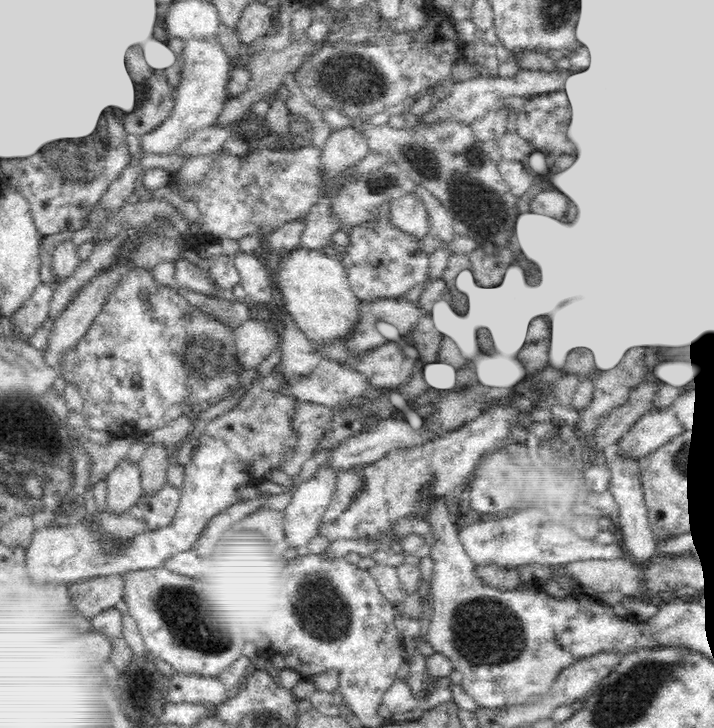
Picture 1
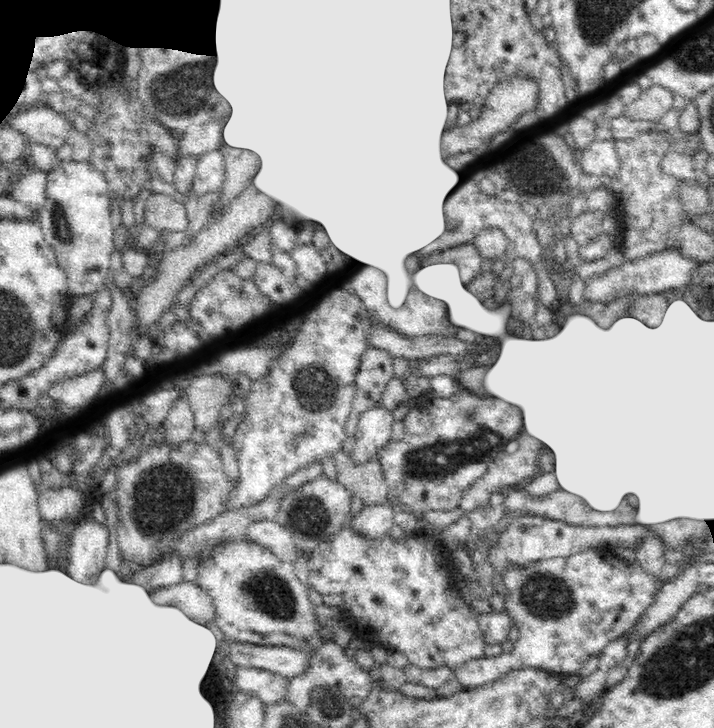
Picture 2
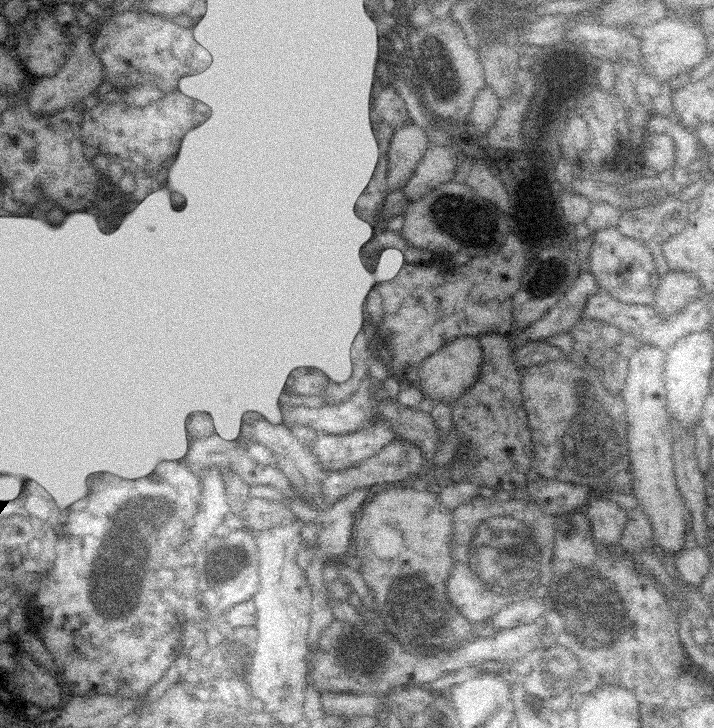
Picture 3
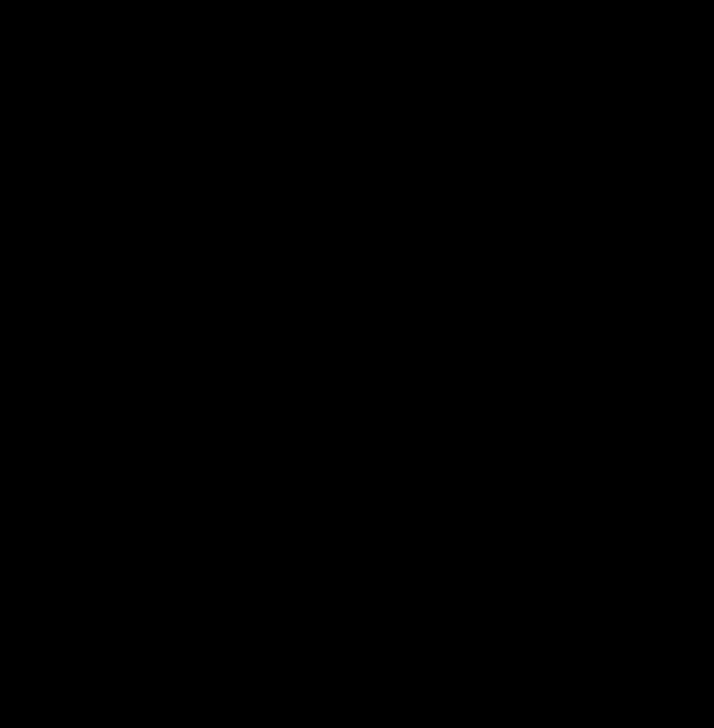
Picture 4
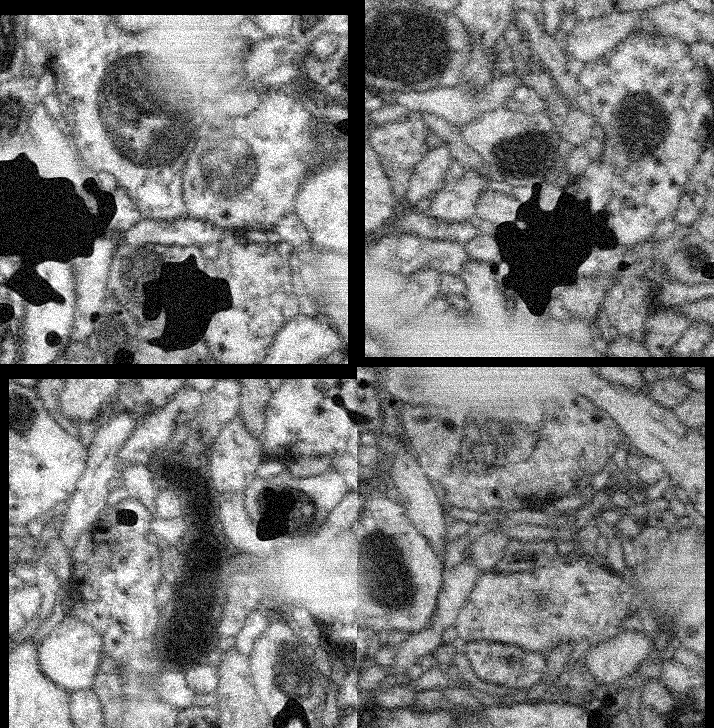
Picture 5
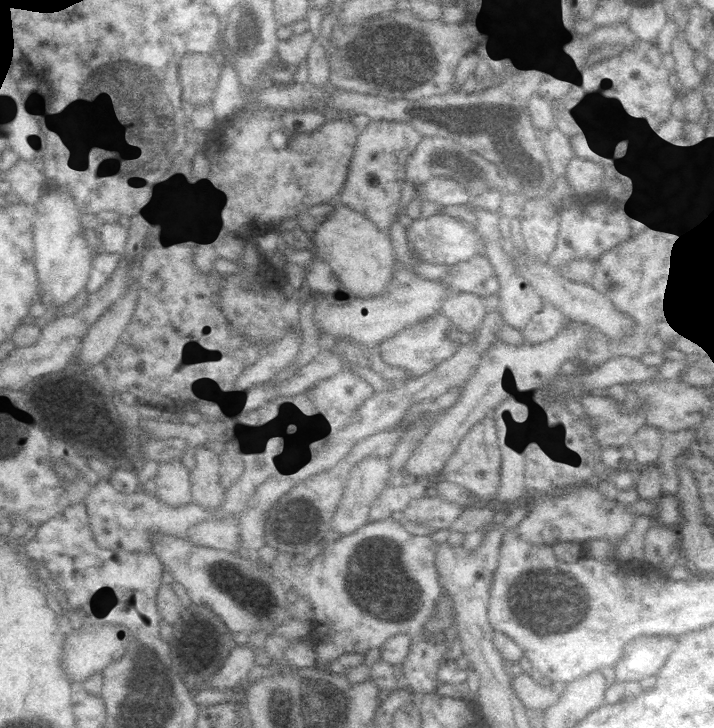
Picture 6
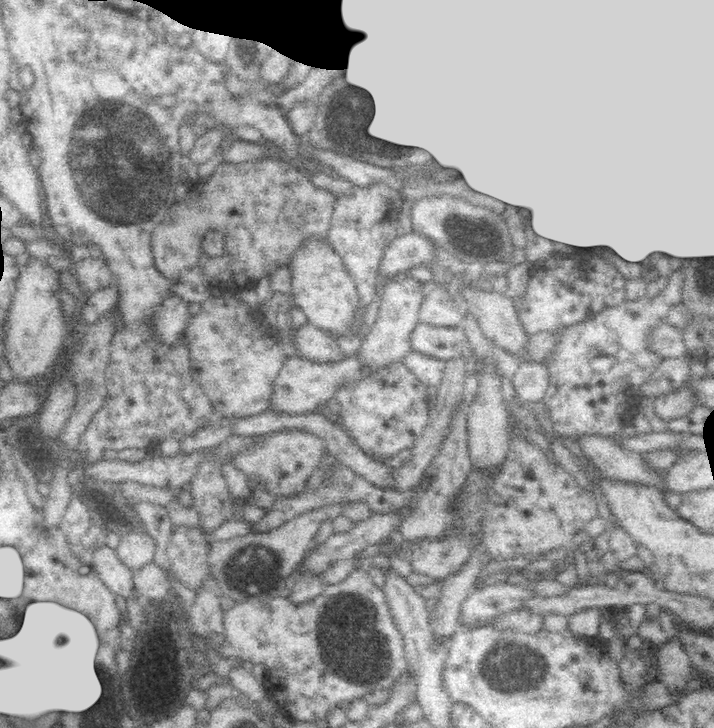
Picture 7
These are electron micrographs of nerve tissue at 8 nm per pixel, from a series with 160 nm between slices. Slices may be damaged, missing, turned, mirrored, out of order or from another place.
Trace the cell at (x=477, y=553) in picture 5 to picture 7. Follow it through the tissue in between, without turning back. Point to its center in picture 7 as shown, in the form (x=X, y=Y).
(x=481, y=605)

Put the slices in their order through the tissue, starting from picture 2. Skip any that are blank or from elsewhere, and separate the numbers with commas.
2, 1, 6, 7, 5, 3

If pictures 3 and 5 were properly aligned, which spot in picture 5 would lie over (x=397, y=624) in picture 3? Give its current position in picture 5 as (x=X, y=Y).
(x=338, y=104)

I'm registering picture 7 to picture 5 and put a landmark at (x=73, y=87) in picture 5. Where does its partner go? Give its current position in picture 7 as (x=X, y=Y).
(x=47, y=140)

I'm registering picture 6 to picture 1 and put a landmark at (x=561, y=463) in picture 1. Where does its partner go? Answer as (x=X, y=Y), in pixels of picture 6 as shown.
(x=619, y=432)

